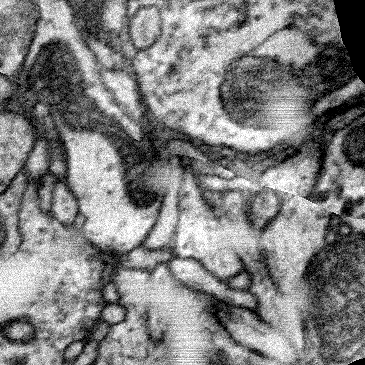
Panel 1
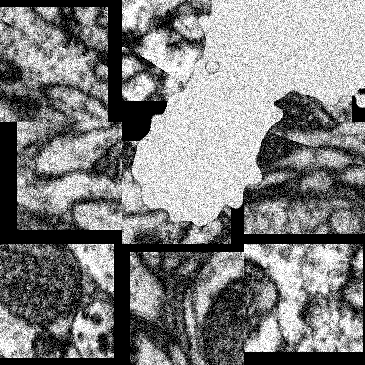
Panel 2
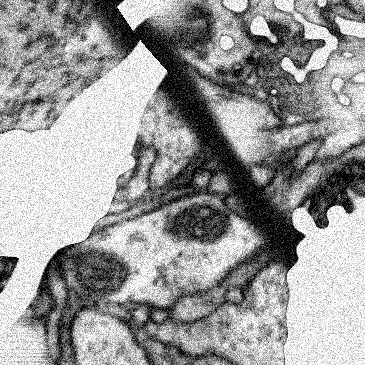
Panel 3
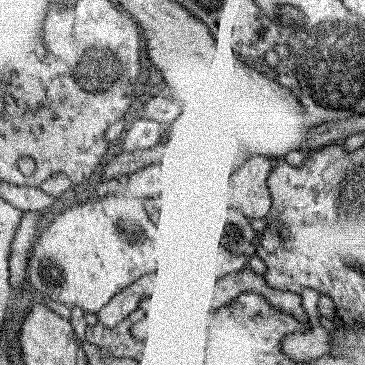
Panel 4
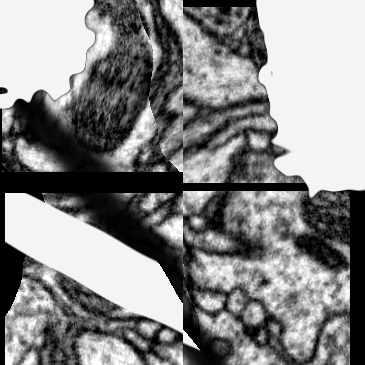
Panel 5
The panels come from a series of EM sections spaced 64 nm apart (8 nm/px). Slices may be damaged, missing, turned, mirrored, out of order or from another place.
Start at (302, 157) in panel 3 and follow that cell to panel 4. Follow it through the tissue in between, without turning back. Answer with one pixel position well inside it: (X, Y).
(354, 143)

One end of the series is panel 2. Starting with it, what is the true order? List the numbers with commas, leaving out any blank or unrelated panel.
2, 1, 5, 3, 4

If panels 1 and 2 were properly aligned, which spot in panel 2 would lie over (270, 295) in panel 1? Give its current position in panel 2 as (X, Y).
(86, 199)

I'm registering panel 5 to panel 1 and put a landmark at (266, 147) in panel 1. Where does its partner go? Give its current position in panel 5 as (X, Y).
(164, 53)

